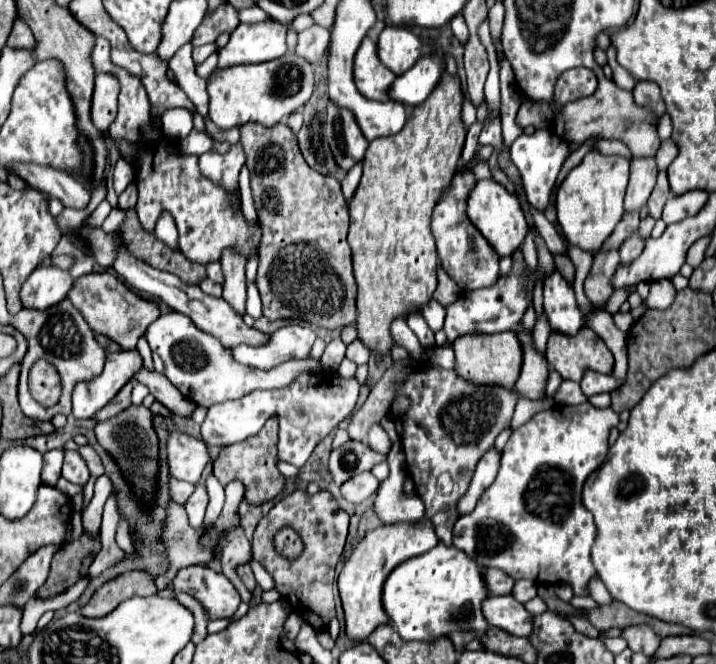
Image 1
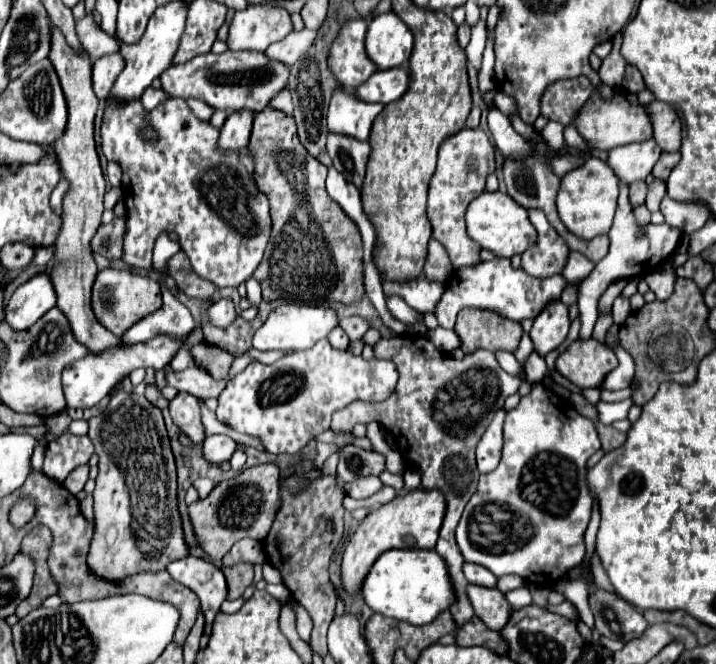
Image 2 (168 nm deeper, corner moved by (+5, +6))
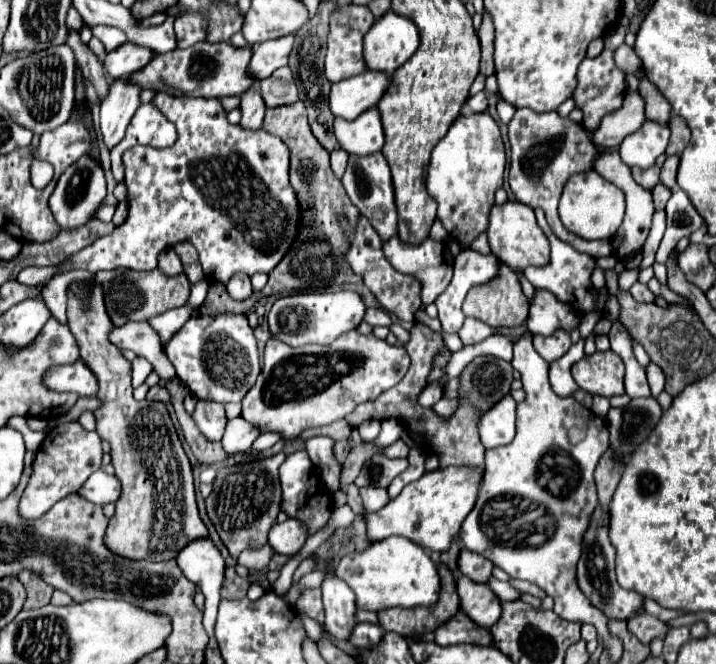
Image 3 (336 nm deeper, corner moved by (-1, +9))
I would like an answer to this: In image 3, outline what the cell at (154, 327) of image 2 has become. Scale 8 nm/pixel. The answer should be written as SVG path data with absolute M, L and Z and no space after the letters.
M127 322L123 326L115 326L109 340L117 348L133 350L137 356L151 354L153 362L159 358L159 336L155 336L155 330L151 330L147 322Z

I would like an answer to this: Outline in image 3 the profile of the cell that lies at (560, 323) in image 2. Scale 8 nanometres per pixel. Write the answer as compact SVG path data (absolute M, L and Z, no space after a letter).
M557 332L555 336L549 336L549 338L541 338L541 336L535 336L533 338L533 344L535 344L535 350L547 360L547 362L555 362L559 360L571 346L571 338L567 336L567 332Z

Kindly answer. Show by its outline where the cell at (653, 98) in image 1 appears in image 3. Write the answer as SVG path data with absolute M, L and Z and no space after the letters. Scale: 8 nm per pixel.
M621 44L621 46L615 50L613 58L615 58L615 64L619 64L619 68L623 68L627 74L635 74L635 72L639 72L639 68L641 68L639 56L637 56L635 50L633 50L631 46L627 46L627 44Z

